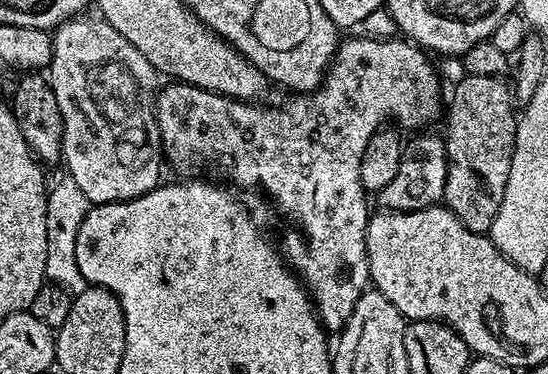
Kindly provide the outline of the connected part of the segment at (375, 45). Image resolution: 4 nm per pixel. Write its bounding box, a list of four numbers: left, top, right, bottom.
[156,37,444,332]

